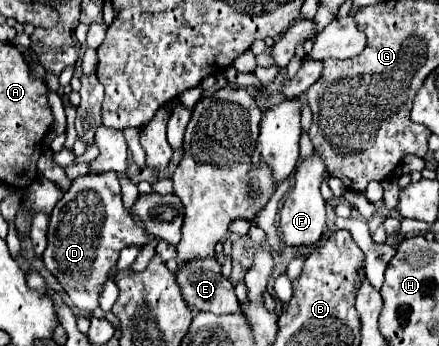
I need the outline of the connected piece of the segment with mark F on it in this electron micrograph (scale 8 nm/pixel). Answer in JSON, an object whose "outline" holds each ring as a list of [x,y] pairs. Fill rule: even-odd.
{"outline":[[[315,154],[309,160],[303,160],[297,168],[295,182],[291,190],[283,198],[283,208],[279,212],[281,220],[281,240],[285,246],[313,246],[327,236],[327,222],[325,222],[325,200],[319,192],[321,180],[325,176],[325,164]]]}

